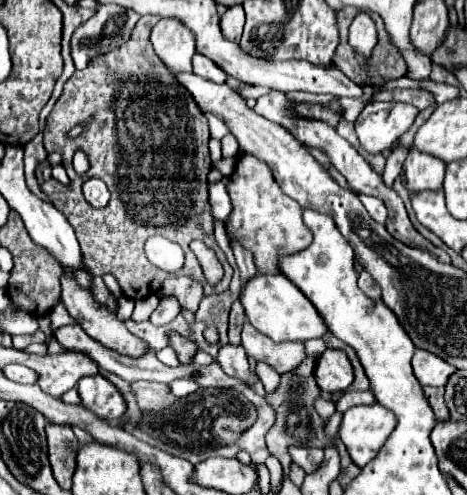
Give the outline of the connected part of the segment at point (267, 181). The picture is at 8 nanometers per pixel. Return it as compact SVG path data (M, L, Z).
M242 154L230 176L228 194L234 208L228 222L228 234L238 238L242 246L254 254L260 272L278 272L280 256L300 252L311 244L313 235L303 222L302 207L280 190L266 162L260 162L252 154Z

